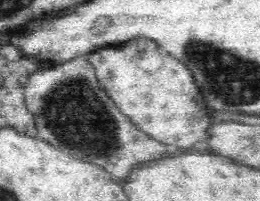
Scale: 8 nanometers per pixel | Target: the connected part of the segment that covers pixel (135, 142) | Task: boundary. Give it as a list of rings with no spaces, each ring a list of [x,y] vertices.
[[[87,55],[61,63],[49,63],[43,69],[37,69],[37,71],[27,75],[24,100],[27,104],[27,110],[31,112],[31,116],[35,120],[37,136],[49,142],[53,147],[57,147],[57,149],[63,149],[63,151],[73,149],[71,153],[77,159],[83,159],[83,161],[101,166],[121,182],[129,175],[129,171],[135,167],[135,163],[167,157],[167,155],[177,152],[177,149],[144,134],[129,121],[124,113],[121,113],[118,107],[115,107],[115,102],[100,85],[94,65],[85,57]]]

